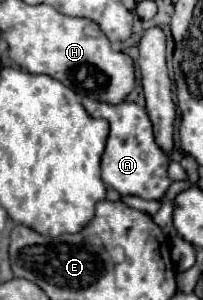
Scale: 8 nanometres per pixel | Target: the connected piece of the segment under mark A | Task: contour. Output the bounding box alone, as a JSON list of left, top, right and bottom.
[84,98,170,200]

